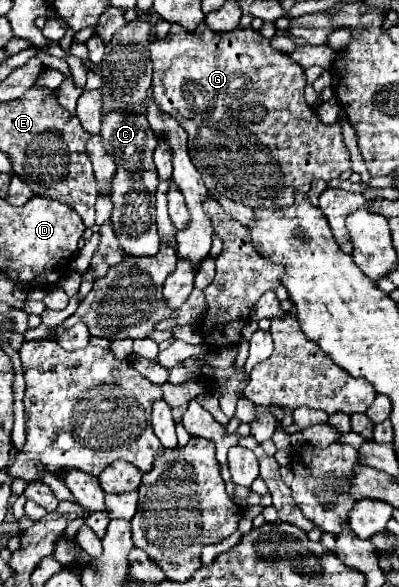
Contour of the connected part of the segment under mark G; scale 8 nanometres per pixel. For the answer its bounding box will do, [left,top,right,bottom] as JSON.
[149,23,351,207]

